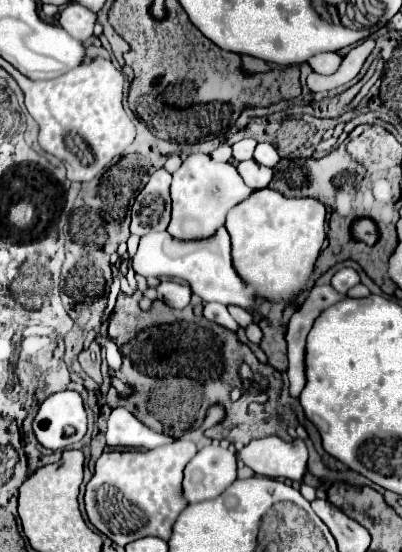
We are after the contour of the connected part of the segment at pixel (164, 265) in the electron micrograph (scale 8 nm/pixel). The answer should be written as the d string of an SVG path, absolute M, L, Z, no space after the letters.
M224 227L204 241L178 241L170 233L148 233L140 239L136 255L130 259L130 269L136 275L148 277L172 277L184 279L192 293L202 297L202 301L218 301L224 305L240 305L242 309L256 309L254 295L246 283L236 275L230 259L230 235Z

